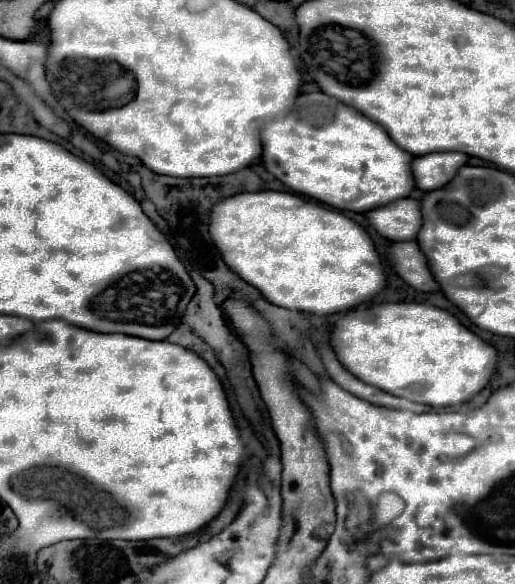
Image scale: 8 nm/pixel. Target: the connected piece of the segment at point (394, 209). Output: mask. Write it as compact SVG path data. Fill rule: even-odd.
M409 197L375 207L363 215L367 223L389 241L413 241L421 227L419 201Z

